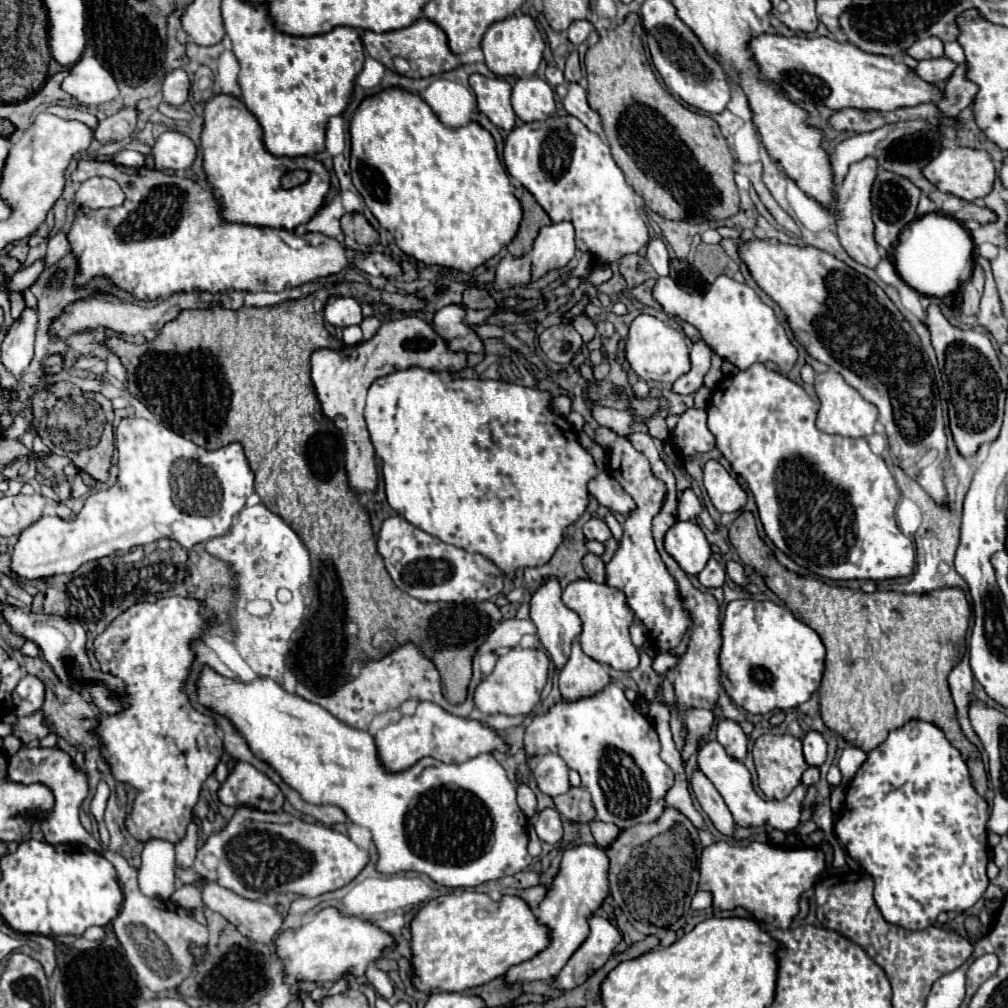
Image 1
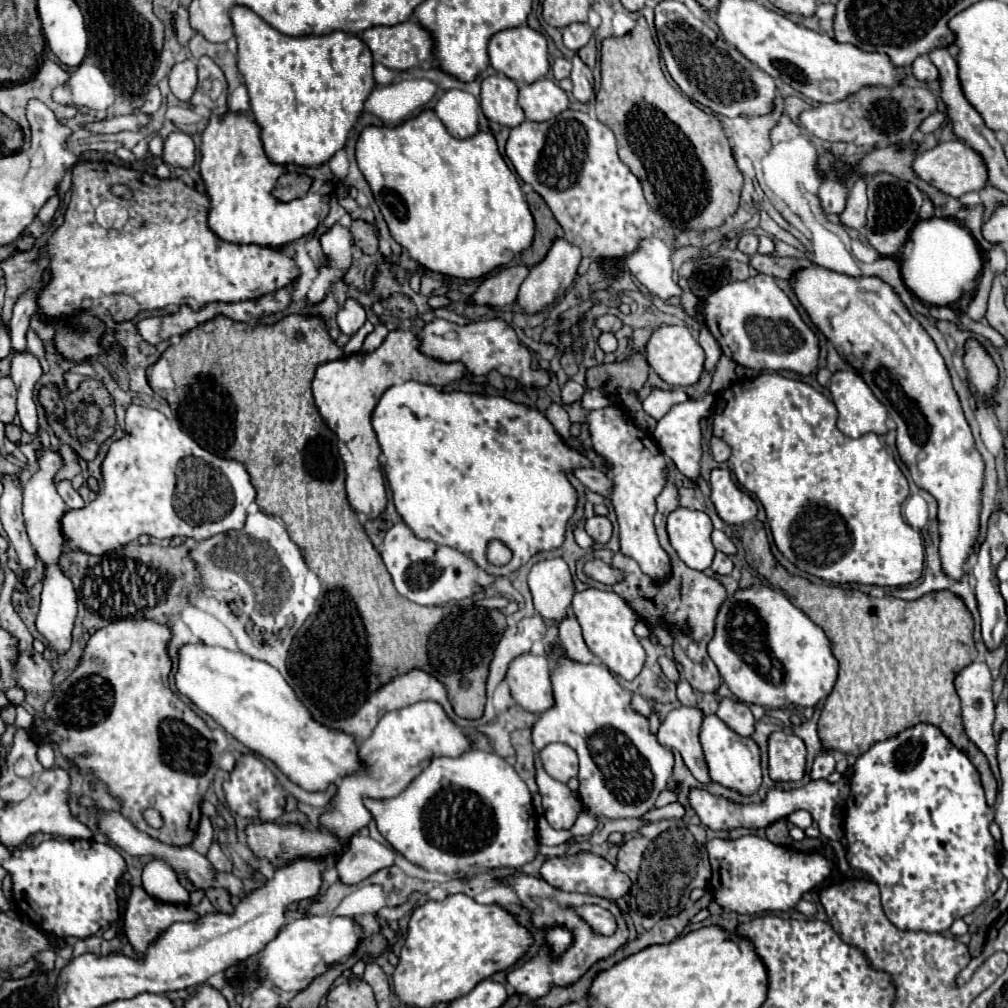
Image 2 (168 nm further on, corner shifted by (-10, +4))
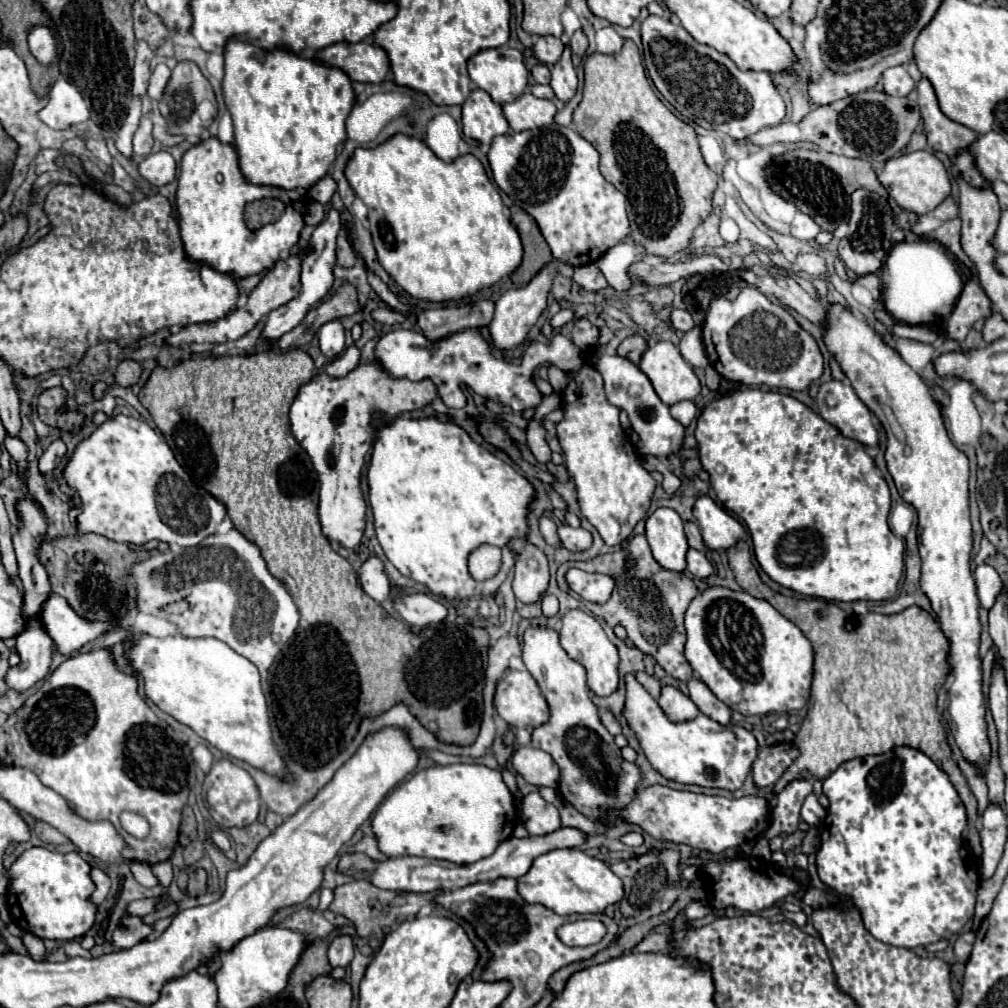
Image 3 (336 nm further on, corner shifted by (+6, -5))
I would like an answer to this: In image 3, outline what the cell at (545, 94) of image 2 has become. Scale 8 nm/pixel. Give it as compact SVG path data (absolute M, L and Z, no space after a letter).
M524 92L514 102L504 104L502 110L514 132L548 126L554 122L554 114L556 114L556 106L550 100L536 98L530 92Z

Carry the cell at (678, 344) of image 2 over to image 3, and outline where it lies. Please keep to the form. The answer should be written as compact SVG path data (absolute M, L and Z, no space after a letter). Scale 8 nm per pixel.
M666 340L650 344L640 360L640 370L652 382L664 404L694 400L700 392L700 382L692 366L684 362L680 350Z

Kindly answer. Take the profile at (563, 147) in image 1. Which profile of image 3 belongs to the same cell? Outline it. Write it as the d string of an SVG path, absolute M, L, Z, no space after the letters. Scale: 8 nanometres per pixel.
M550 124L536 130L524 132L508 132L504 136L496 136L492 140L488 162L492 168L492 178L502 192L506 192L516 206L524 208L540 226L552 254L556 260L562 260L570 266L584 266L596 262L608 248L628 240L630 236L630 222L626 216L626 196L616 190L598 168L598 152L596 148L582 138L576 130Z

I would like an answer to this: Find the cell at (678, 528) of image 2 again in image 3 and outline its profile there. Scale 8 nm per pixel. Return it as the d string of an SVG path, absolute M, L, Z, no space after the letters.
M658 508L646 520L646 538L656 562L668 570L686 570L688 540L682 516L672 508Z

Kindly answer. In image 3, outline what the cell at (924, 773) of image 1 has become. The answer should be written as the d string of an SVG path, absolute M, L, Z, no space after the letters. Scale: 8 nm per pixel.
M896 746L884 754L876 754L876 756L864 756L864 758L854 758L850 762L844 762L838 766L836 772L832 772L828 778L824 778L824 794L830 800L828 806L828 814L824 818L824 822L820 824L820 850L816 856L816 866L818 866L818 876L824 884L828 884L830 888L838 890L840 894L846 894L852 898L854 906L860 910L862 920L866 930L876 938L882 940L884 944L892 944L892 946L904 946L904 948L916 948L916 946L928 946L932 942L938 942L942 938L950 938L952 934L960 932L962 926L974 916L974 906L976 906L976 892L980 886L980 874L968 854L968 850L964 848L962 842L962 830L966 828L966 808L956 792L956 788L952 786L952 782L948 780L948 774L936 766L932 762L932 758L928 758L924 752L910 748L910 746Z

